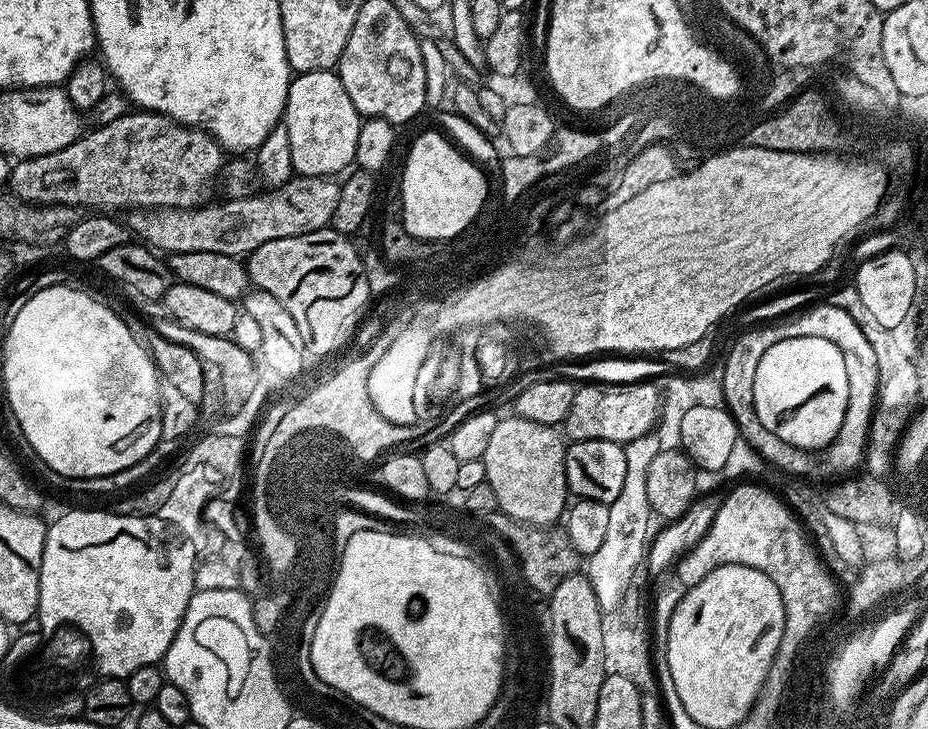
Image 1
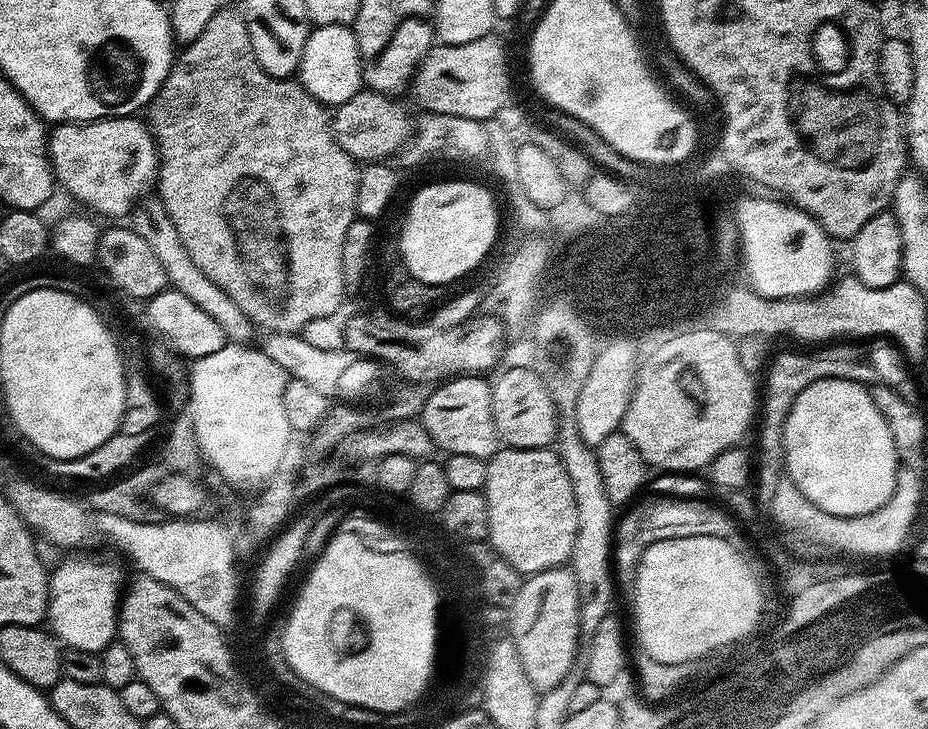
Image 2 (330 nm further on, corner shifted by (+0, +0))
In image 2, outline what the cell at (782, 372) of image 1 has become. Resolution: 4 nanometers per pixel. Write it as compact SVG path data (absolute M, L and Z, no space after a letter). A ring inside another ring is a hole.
M826 377L794 398L784 427L786 476L826 514L856 517L877 511L894 494L898 457L886 418L859 380Z

